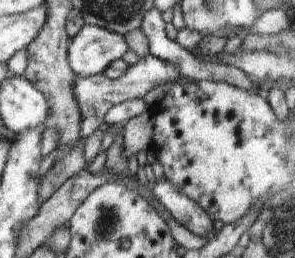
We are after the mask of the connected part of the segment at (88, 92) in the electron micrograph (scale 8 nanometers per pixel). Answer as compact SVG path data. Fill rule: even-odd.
M146 54L136 64L130 66L118 79L106 79L103 74L90 77L75 76L74 97L79 105L82 121L80 123L80 138L86 139L94 135L95 131L103 124L106 112L126 100L143 98L150 90L166 82L178 80L178 68L174 64L168 64L161 59Z

